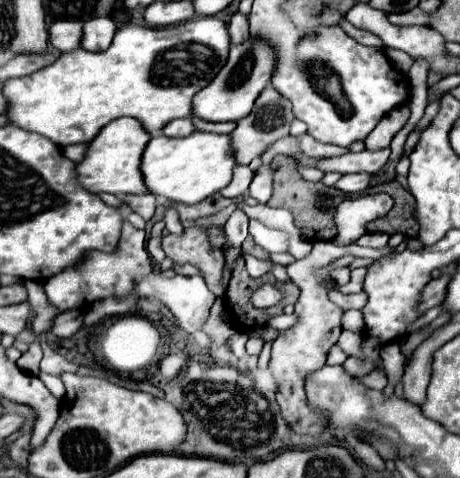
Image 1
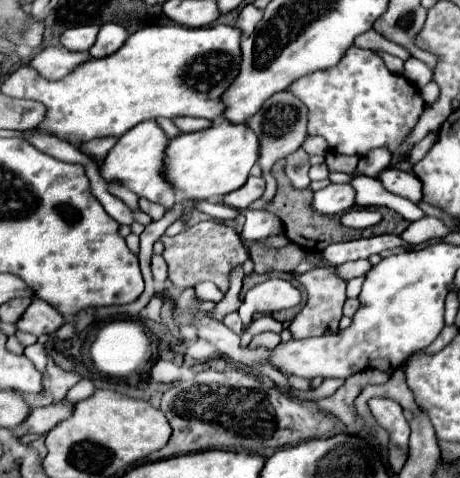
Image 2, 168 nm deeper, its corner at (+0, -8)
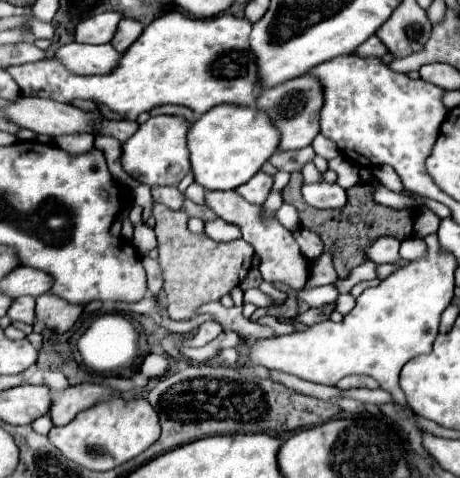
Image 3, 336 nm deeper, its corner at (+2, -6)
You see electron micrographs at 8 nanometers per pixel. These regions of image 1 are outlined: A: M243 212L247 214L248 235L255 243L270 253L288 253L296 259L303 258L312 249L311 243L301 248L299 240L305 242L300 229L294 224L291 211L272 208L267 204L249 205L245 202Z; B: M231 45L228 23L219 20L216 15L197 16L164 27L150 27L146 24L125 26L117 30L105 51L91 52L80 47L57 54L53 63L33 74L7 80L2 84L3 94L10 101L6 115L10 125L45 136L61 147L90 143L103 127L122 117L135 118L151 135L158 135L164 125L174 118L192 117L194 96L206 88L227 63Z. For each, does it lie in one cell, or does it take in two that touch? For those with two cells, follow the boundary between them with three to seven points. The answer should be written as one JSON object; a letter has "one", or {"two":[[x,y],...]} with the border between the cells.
{"A":{"two":[[250,218],[255,217],[268,226],[282,228],[289,237],[288,252]]},"B":"one"}

